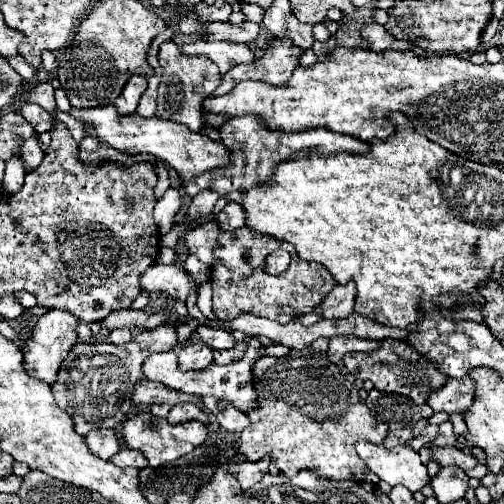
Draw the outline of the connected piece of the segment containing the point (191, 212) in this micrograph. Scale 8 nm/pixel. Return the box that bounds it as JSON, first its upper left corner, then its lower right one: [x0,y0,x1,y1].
[188,191,220,219]

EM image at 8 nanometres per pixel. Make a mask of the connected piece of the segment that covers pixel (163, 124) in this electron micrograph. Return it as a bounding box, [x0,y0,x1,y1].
[70,105,230,183]

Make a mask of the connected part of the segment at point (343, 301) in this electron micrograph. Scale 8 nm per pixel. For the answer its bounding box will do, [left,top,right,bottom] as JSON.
[322,283,356,319]

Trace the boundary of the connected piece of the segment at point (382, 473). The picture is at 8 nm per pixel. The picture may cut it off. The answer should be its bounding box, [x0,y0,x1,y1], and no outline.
[356,441,430,491]

